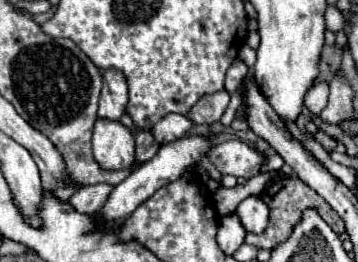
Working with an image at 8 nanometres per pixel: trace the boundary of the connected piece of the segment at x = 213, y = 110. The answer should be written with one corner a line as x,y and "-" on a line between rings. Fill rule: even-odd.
218,91
212,95
204,95
194,107
190,107
190,111
186,113
186,117
192,123
206,123
206,125
214,125
220,121
222,113
226,111
230,101
230,95
226,91

